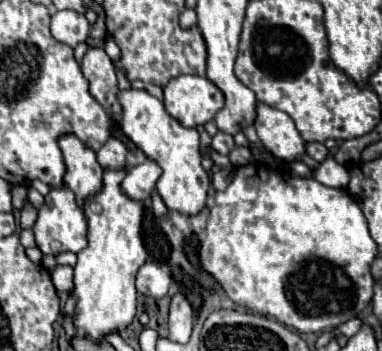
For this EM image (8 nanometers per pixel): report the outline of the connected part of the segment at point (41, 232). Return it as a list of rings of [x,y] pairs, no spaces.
[[[60,187],[60,189],[52,189],[44,199],[46,203],[42,209],[38,209],[38,219],[34,225],[34,237],[38,249],[44,255],[52,255],[54,251],[78,253],[84,247],[88,247],[88,219],[84,215],[84,209],[76,203],[74,193],[68,187]]]

